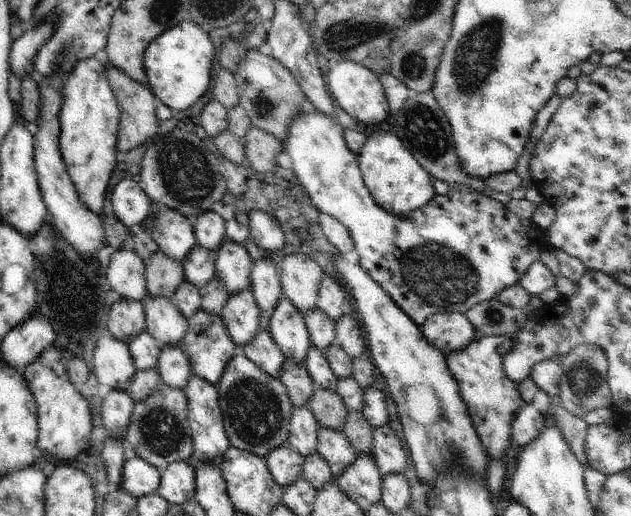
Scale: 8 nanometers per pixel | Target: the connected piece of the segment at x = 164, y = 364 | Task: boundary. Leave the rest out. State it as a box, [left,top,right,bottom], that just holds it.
[156,344,192,390]

